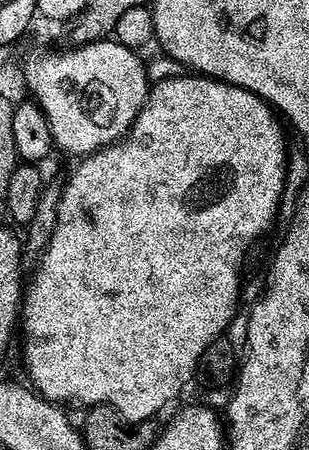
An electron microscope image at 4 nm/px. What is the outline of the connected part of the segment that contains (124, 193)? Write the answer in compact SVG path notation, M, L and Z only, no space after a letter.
M179 72L176 78L163 78L159 83L152 85L147 91L145 104L139 110L139 115L135 117L135 123L128 128L127 133L114 142L111 146L97 151L95 154L88 154L78 163L79 166L67 178L67 183L63 182L62 194L59 197L59 207L56 212L56 226L52 230L51 239L41 254L37 265L34 267L35 275L31 278L31 283L26 283L21 299L21 334L23 330L23 366L27 369L30 385L34 387L40 398L46 398L48 402L56 404L82 404L90 408L100 404L112 406L115 411L125 420L136 424L147 424L152 421L151 417L158 412L162 406L167 406L183 390L183 385L191 378L191 373L195 370L195 365L200 365L203 354L211 346L216 338L226 331L228 324L236 321L237 314L235 309L239 306L239 273L243 270L243 261L247 258L247 249L254 244L255 238L259 238L275 222L275 213L279 210L279 201L283 198L283 189L287 186L287 142L283 139L283 130L279 127L280 119L276 111L261 96L249 92L240 86L234 86L228 82L223 82L219 78L209 78L198 72Z

